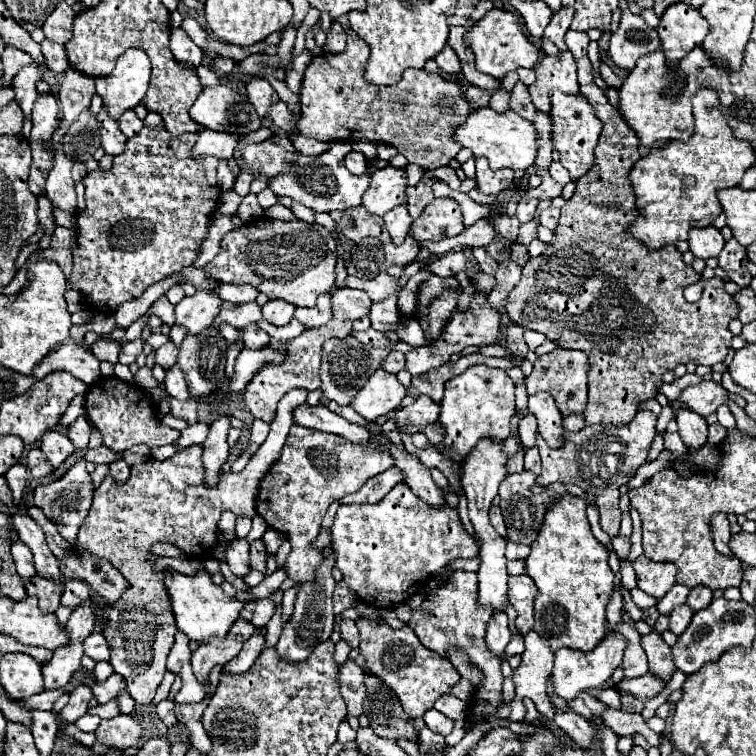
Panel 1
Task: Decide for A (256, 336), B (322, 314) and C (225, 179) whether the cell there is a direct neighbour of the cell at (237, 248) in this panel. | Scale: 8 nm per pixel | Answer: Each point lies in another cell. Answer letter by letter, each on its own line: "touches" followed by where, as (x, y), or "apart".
A: apart
B: touches (315, 304)
C: apart

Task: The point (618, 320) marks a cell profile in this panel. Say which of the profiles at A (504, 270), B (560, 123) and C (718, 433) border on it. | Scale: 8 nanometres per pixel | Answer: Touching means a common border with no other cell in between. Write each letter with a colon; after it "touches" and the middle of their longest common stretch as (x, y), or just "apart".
A: touches (514, 287)
B: touches (598, 135)
C: apart

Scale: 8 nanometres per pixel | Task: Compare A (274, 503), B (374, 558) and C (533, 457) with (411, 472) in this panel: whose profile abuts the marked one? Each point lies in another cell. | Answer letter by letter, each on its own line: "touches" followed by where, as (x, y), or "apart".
A: touches (391, 455)
B: touches (422, 497)
C: apart

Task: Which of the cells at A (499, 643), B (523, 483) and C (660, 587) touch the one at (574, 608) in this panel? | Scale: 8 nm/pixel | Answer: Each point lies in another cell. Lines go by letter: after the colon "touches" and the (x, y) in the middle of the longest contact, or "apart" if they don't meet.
A: apart
B: touches (544, 520)
C: apart

